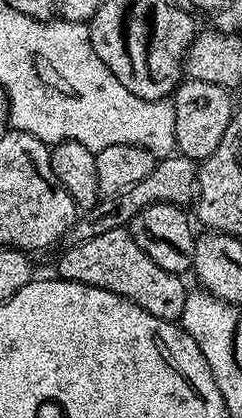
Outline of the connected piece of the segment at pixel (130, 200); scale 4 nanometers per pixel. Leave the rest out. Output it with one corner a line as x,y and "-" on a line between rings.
179,154
157,159
152,165
150,174
146,174
146,178
142,182
138,182
138,186
130,186
130,190
126,190
122,195
111,197
109,204
112,205
109,208
97,207
91,213
92,220
77,219
66,233
67,243
69,245
81,244
95,236
106,234
106,230
125,227
134,218
134,214
138,214
138,210
146,210
146,206
155,204
191,205
196,191
197,171
197,161

